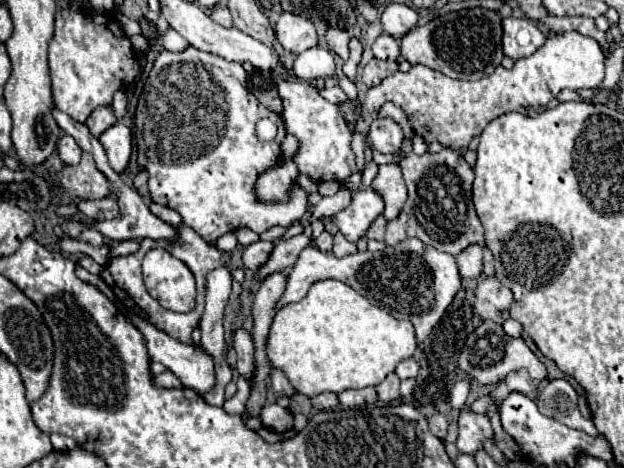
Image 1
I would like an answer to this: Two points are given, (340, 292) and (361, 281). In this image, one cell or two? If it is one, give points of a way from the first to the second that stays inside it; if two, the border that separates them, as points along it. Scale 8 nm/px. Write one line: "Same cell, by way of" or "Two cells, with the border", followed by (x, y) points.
Two cells, with the border (287, 305), (303, 299), (308, 294), (309, 288), (316, 281), (337, 279), (358, 291), (372, 305), (387, 311), (390, 315), (400, 320)

